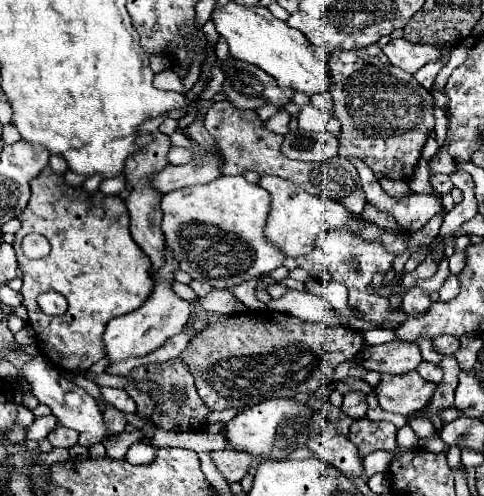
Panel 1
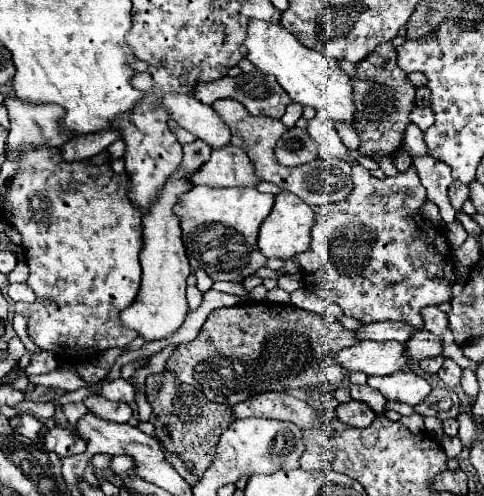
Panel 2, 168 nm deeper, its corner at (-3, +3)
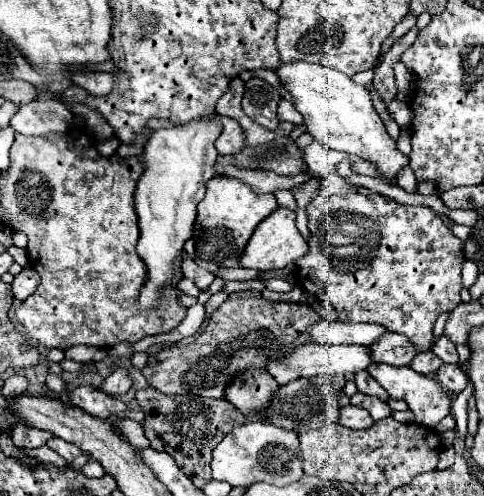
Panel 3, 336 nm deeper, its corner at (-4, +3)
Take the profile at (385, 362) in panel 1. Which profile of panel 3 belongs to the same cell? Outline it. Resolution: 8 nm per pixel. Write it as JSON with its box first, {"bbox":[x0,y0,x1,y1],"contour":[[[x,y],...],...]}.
{"bbox":[269,343,373,385],"contour":[[[307,343],[297,347],[289,357],[281,361],[273,361],[269,365],[269,373],[275,377],[279,385],[287,385],[289,381],[295,381],[299,377],[317,377],[317,375],[347,375],[347,373],[359,373],[373,365],[373,353],[367,345],[319,345],[319,343]]]}

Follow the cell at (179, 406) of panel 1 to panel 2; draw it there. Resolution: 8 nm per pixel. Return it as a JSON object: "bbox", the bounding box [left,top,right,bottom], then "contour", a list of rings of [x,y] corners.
{"bbox":[146,371,234,479],"contour":[[[166,371],[146,377],[146,397],[148,403],[152,405],[150,423],[156,427],[154,429],[156,439],[164,445],[166,451],[180,457],[184,465],[192,465],[192,475],[202,479],[204,471],[212,463],[220,433],[228,429],[228,425],[234,421],[232,409],[228,405],[208,401],[204,393],[192,389],[190,385],[178,383],[176,377]]]}

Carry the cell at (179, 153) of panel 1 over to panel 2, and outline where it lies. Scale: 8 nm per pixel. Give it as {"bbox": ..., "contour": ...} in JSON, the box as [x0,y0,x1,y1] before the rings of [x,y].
{"bbox":[120,139,212,341],"contour":[[[200,139],[182,145],[182,163],[178,165],[176,173],[168,179],[168,185],[164,185],[164,193],[160,193],[160,201],[148,209],[142,217],[142,249],[140,249],[140,263],[142,263],[142,283],[136,299],[132,301],[130,307],[126,307],[120,313],[120,319],[124,327],[134,329],[144,337],[146,341],[156,341],[156,339],[166,339],[178,331],[178,327],[184,323],[188,305],[186,305],[186,279],[192,273],[186,249],[182,243],[180,235],[180,219],[174,215],[174,207],[178,205],[178,199],[182,193],[186,193],[192,183],[190,177],[196,173],[210,157],[212,147]]]}

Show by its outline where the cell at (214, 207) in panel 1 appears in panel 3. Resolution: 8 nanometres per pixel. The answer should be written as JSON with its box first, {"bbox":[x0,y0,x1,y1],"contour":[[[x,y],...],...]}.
{"bbox":[185,177,277,273],"contour":[[[213,177],[203,201],[197,205],[197,221],[191,239],[185,241],[185,253],[199,267],[215,273],[227,267],[241,267],[241,255],[255,227],[277,209],[273,195],[257,195],[245,183],[229,177]]]}

